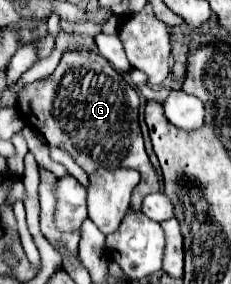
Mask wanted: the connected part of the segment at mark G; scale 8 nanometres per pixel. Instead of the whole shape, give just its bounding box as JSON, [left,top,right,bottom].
[17,51,159,211]

